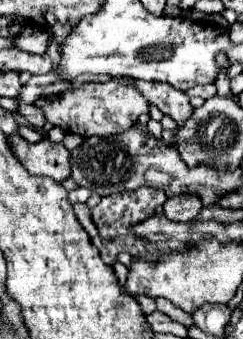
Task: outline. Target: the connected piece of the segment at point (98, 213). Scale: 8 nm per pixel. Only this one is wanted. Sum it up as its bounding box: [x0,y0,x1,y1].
[92,186,166,238]

